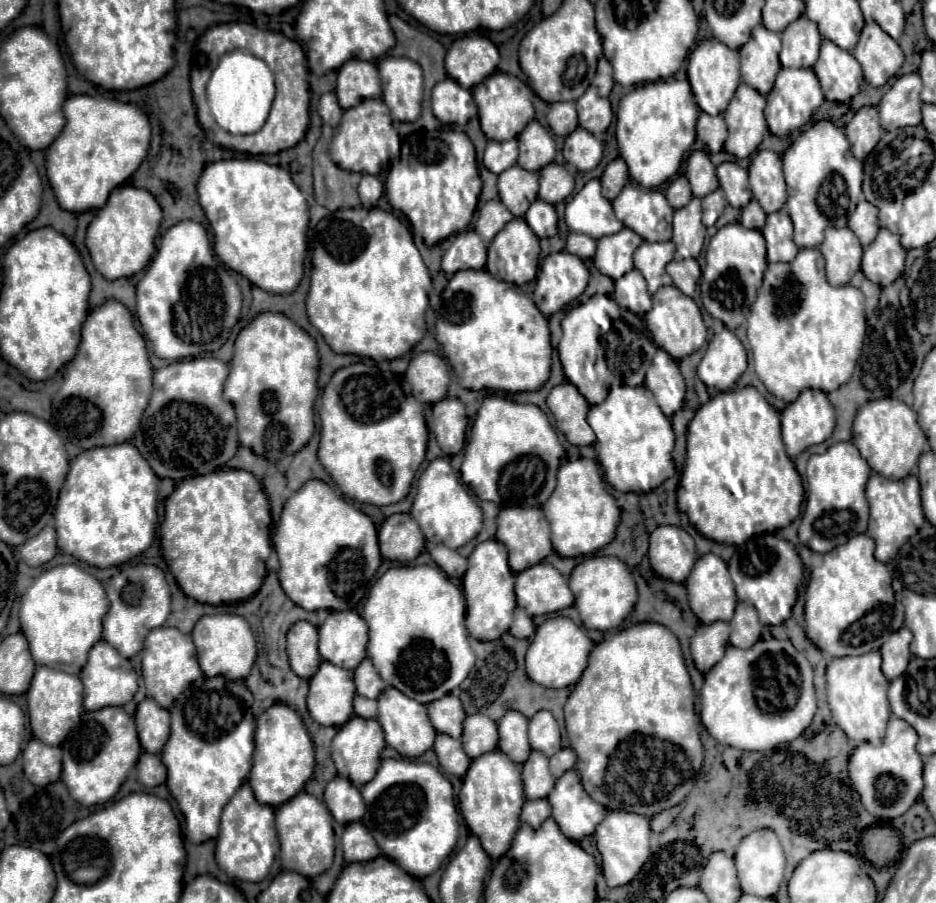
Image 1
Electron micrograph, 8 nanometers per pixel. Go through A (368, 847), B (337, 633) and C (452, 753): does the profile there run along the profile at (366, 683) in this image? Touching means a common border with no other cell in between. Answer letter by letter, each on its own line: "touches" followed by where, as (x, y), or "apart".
A: apart
B: touches (359, 663)
C: apart

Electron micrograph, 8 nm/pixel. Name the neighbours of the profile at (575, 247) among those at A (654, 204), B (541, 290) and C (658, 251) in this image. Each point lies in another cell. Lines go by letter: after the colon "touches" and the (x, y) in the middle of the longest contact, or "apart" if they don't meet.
A: apart
B: touches (574, 255)
C: apart

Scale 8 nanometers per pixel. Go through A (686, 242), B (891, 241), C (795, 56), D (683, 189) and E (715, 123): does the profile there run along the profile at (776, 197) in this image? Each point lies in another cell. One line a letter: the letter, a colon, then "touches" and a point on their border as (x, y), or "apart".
A: apart
B: apart
C: apart
D: apart
E: apart

